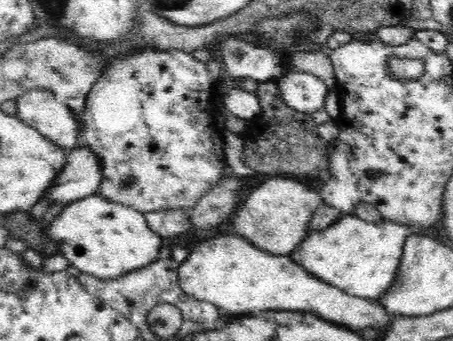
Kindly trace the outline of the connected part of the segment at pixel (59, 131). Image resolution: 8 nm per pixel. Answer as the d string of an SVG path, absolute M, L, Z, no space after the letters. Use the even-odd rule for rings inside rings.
M31 90L17 99L17 117L43 137L71 152L83 144L79 120L71 107L59 102L51 90Z

